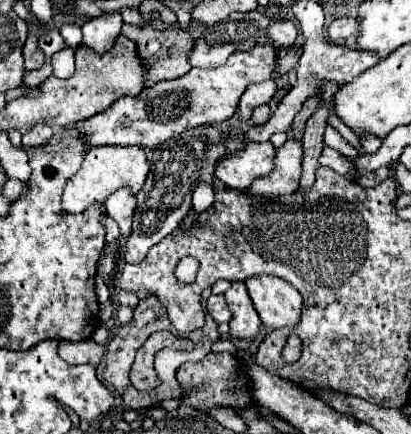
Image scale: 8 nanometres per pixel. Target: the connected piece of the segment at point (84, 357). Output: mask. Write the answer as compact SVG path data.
M86 339L86 341L60 341L58 343L58 355L70 365L78 365L78 363L98 365L102 355L104 355L104 347L98 345L92 339Z

